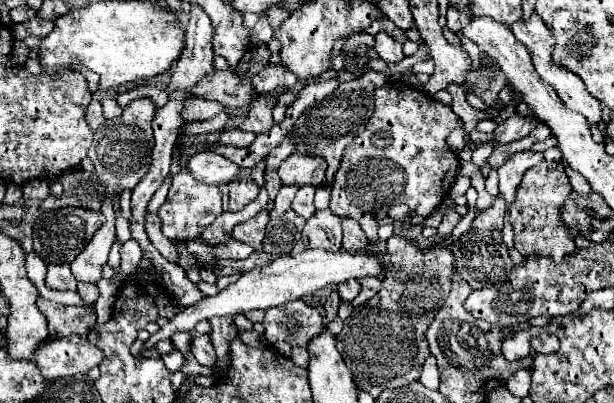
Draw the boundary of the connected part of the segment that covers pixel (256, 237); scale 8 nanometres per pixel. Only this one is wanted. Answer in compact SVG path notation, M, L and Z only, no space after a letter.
M260 211L254 219L236 225L234 231L232 231L232 237L238 239L238 241L242 241L242 243L248 243L248 245L252 245L256 251L260 251L266 225L268 225L268 211Z

